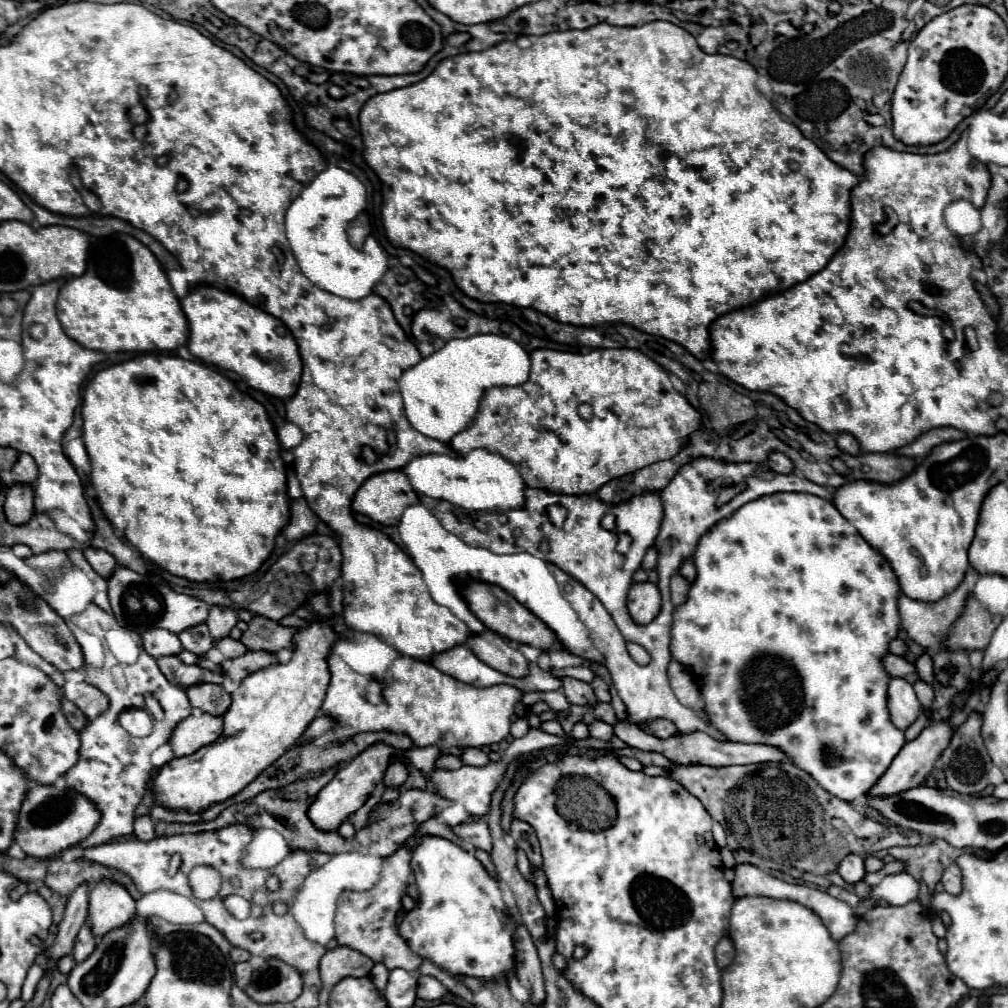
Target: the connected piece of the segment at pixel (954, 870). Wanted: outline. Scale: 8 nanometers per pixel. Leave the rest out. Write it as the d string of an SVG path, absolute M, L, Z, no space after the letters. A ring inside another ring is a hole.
M953 863L945 869L941 883L943 883L945 891L951 895L959 895L963 891L963 875L961 875L961 869L957 863Z

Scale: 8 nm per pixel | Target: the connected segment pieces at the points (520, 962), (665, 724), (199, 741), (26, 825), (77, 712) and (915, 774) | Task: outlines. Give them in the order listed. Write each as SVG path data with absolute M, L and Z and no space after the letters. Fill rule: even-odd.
M519 925L515 933L515 959L517 959L517 979L529 991L531 1005L543 1005L545 1001L545 985L541 973L541 961L537 949L531 941L531 935L523 925Z
M655 719L653 723L649 723L649 725L641 725L647 733L651 733L651 735L655 735L655 737L659 737L659 739L669 739L669 737L673 737L675 733L677 733L677 727L671 723L671 721L667 721L667 719Z
M193 711L187 719L183 719L171 739L169 747L175 753L175 757L185 757L201 749L203 745L213 743L223 731L223 717L213 717L203 711Z
M33 785L21 805L13 841L31 857L51 857L85 839L99 823L99 817L95 805L73 789L59 791L53 785Z
M63 699L63 713L65 713L65 717L73 729L83 731L87 727L87 721L89 721L87 715L77 705L73 705L69 699Z
M939 721L939 723L931 723L929 727L925 727L921 731L921 735L915 741L905 743L905 747L897 753L897 757L893 759L891 767L885 771L885 775L869 789L869 793L875 793L875 797L887 797L887 793L903 793L903 789L913 789L915 785L923 785L925 777L931 773L931 769L935 767L937 759L941 757L941 751L949 745L951 741L951 729L947 725L947 721Z

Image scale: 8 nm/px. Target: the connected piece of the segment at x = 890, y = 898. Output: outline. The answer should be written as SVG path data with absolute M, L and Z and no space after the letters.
M897 873L885 877L879 885L871 889L871 895L861 901L865 909L871 909L877 899L885 899L889 905L905 905L919 895L919 883L909 873Z

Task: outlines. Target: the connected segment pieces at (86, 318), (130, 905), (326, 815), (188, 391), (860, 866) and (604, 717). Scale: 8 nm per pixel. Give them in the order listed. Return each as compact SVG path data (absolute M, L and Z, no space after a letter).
M125 233L91 239L87 271L61 287L57 317L73 341L103 353L173 351L189 337L185 313L163 267L143 243Z
M101 881L89 893L89 925L95 937L127 925L135 917L135 901L125 887Z
M377 743L377 745L371 745L369 749L365 749L363 753L359 753L349 765L339 769L335 773L335 777L319 791L319 797L315 797L315 801L311 803L311 809L307 811L307 817L311 817L311 823L317 829L335 831L351 813L355 813L367 801L367 797L371 795L375 785L383 779L387 767L389 767L391 755L393 755L393 747Z
M145 353L131 361L107 367L99 371L85 389L83 395L83 441L91 461L91 483L97 491L99 507L103 509L109 523L123 533L123 537L139 549L139 553L151 559L161 569L195 581L195 583L215 583L215 581L233 581L247 577L267 561L273 551L275 537L289 523L289 495L285 481L285 463L281 459L281 445L277 441L275 429L265 417L265 407L241 393L223 373L195 361L187 361L175 355L163 353Z
M847 855L847 857L841 861L837 873L839 873L847 883L851 883L851 885L863 881L863 877L865 877L865 873L867 873L867 871L865 871L865 861L863 861L863 857L859 857L859 855Z
M597 703L597 705L593 707L593 713L595 713L595 717L597 717L599 721L605 721L605 723L609 723L609 725L617 725L617 721L619 721L611 703Z

